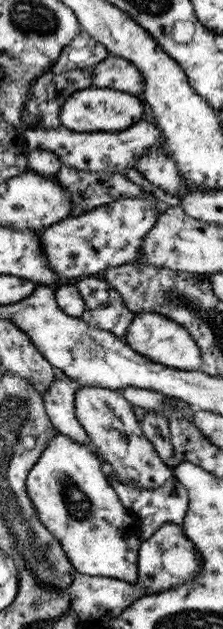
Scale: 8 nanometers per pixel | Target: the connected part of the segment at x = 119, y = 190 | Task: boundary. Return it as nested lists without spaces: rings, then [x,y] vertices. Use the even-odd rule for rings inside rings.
[[[61,164],[57,180],[72,196],[70,217],[83,215],[124,195],[140,193],[140,187],[122,173],[87,172]]]

